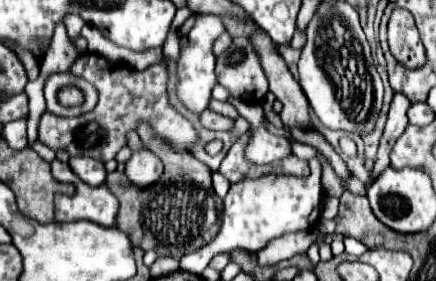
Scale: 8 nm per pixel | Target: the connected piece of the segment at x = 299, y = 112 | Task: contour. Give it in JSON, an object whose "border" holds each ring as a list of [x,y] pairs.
{"border":[[[254,34],[250,36],[250,40],[254,42],[262,60],[262,68],[266,70],[266,76],[270,78],[270,92],[284,104],[280,112],[284,126],[312,128],[310,118],[308,118],[308,98],[302,92],[300,84],[290,74],[282,56],[276,52],[274,42],[266,34]]]}

